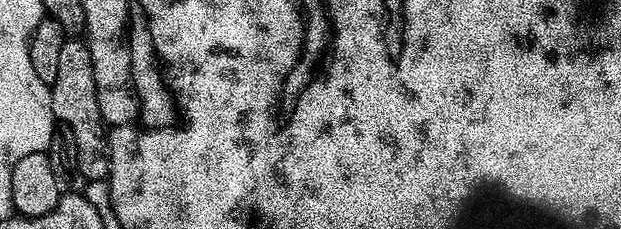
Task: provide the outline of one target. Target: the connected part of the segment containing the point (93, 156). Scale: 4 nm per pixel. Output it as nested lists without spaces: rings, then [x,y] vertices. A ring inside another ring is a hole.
[[[72,36],[62,44],[58,63],[58,76],[50,83],[52,111],[57,123],[69,130],[78,148],[78,174],[82,179],[103,183],[108,176],[108,140],[104,117],[98,108],[98,96],[94,84],[94,64],[88,51],[87,41]]]

